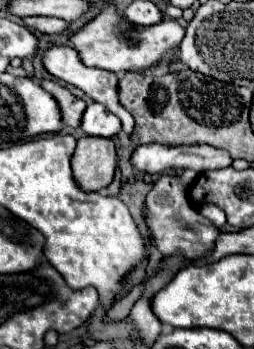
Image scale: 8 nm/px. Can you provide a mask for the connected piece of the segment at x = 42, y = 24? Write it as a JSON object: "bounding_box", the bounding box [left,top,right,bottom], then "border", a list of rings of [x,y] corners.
{"bounding_box":[22,17,68,33],"border":[[[26,17],[22,21],[26,27],[36,29],[40,33],[62,33],[68,27],[68,23],[58,17]]]}

